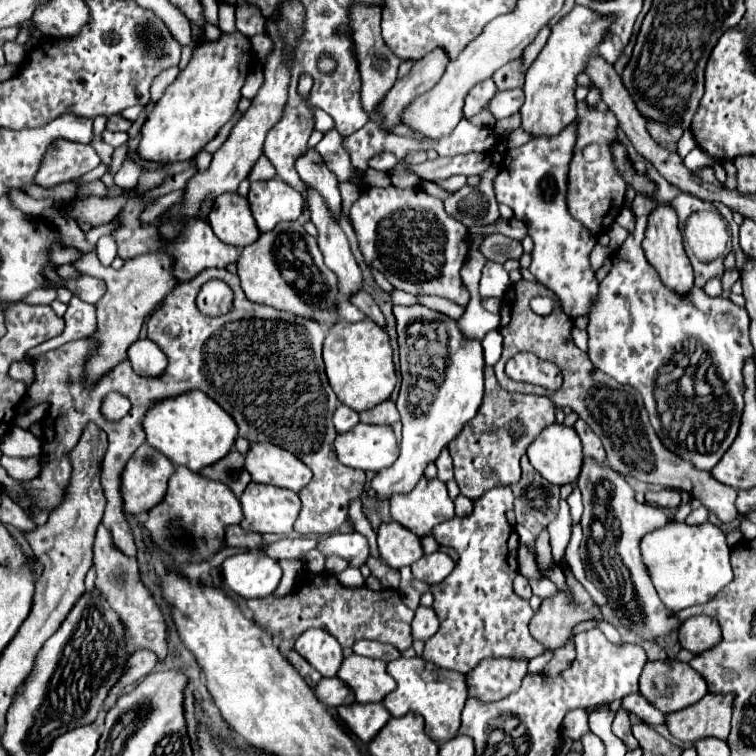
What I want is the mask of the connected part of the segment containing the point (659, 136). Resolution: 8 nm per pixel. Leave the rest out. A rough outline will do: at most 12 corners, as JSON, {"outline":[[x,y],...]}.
{"outline":[[647,122],[647,130],[659,144],[677,142],[679,126]]}

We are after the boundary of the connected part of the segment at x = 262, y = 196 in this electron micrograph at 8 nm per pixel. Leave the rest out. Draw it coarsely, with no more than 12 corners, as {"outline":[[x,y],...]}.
{"outline":[[279,176],[247,198],[261,232],[297,220],[303,196]]}

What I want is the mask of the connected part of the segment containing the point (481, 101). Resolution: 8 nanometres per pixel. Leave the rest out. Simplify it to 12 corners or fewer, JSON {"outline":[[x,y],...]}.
{"outline":[[491,78],[479,82],[465,96],[465,118],[487,106],[497,88]]}

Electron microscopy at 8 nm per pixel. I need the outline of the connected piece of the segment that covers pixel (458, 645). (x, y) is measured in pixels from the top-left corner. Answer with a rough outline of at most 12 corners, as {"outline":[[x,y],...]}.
{"outline":[[497,486],[433,528],[459,552],[433,590],[441,628],[423,658],[467,674],[545,648],[513,592],[519,536]]}

